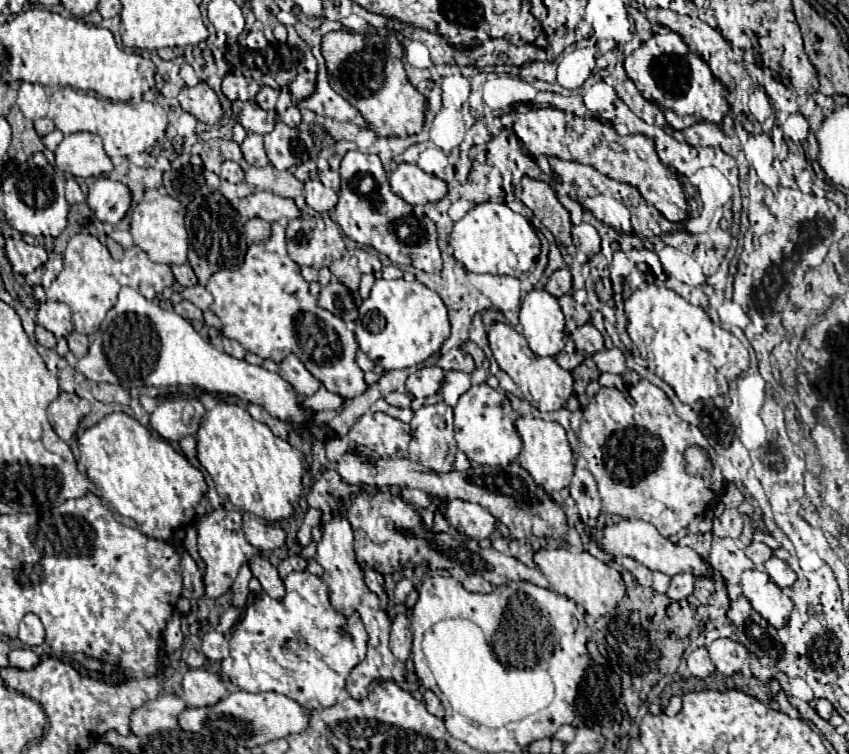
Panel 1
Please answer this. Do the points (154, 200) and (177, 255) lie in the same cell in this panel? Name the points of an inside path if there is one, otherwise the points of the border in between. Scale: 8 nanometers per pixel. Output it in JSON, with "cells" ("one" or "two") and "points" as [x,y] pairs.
{"cells":"one","points":[[162,230]]}

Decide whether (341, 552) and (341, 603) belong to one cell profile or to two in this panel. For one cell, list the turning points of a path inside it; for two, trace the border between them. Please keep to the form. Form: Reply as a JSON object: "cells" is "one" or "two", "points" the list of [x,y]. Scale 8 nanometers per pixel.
{"cells":"one","points":[[347,601]]}

